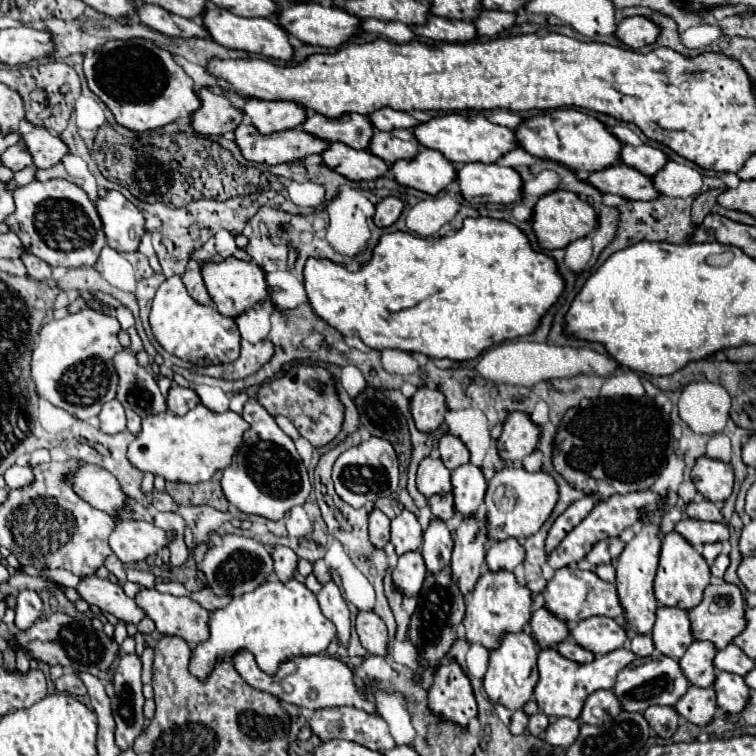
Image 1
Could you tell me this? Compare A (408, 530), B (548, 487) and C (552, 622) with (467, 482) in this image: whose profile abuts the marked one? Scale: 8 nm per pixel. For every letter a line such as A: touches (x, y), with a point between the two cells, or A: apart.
A: apart
B: touches (485, 491)
C: apart

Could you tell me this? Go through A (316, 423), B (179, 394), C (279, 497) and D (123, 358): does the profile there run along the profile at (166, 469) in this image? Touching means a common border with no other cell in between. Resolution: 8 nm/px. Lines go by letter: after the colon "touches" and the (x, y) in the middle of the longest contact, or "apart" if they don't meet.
A: apart
B: touches (186, 412)
C: touches (242, 440)
D: touches (156, 414)

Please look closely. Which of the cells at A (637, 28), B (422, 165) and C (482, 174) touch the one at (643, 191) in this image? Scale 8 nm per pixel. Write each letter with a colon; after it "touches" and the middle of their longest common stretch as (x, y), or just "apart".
A: apart
B: apart
C: apart

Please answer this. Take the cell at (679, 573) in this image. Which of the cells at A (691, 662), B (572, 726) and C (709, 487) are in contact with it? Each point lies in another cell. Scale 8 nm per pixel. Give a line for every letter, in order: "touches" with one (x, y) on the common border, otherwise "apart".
A: apart
B: apart
C: apart

